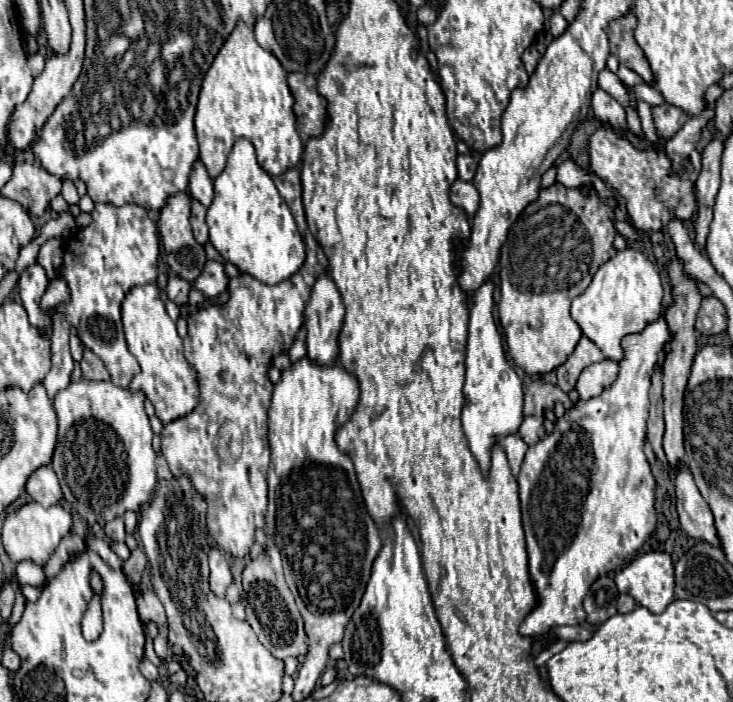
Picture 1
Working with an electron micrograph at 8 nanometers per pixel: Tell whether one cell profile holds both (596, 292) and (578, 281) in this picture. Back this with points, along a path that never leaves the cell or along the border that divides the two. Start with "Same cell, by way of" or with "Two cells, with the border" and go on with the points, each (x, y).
Two cells, with the border (583, 337), (580, 326), (574, 322), (570, 314), (572, 300), (586, 291), (598, 268), (614, 256), (617, 251)

